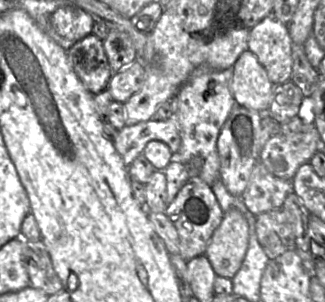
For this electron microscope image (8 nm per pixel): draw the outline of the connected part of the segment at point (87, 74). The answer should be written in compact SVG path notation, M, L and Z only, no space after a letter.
M91 33L67 50L73 69L93 95L107 89L113 75L103 41Z

